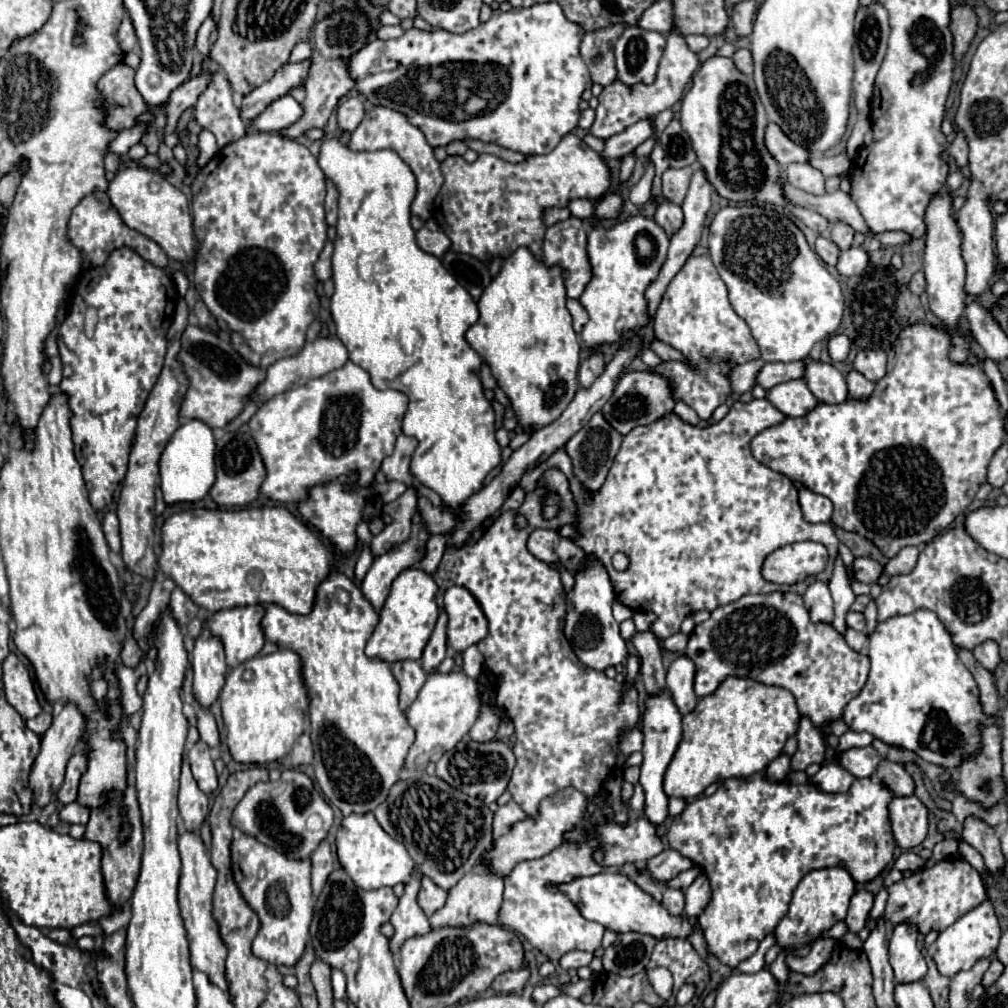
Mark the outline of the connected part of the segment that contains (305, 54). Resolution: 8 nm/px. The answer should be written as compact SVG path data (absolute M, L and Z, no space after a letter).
M301 40L301 42L293 48L293 52L291 52L291 56L289 56L289 64L305 62L309 56L311 56L311 44L309 44L309 40Z

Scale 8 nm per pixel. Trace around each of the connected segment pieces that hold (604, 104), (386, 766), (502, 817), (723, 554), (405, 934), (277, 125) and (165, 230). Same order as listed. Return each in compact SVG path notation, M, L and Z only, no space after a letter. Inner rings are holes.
M671 30L667 36L667 46L665 46L661 64L659 64L657 80L651 86L629 88L629 86L623 86L623 82L619 82L619 80L615 80L611 86L605 86L599 96L599 108L595 110L597 112L595 122L589 132L597 138L607 140L607 138L623 132L627 126L635 124L637 120L651 118L667 108L673 108L681 100L685 86L691 82L691 78L699 70L699 66L701 66L699 56L693 50L689 50L685 36L679 30Z
M333 572L327 582L323 582L317 590L317 600L315 600L315 606L313 606L313 612L307 614L307 616L301 616L301 614L291 614L287 610L283 610L281 606L275 606L275 604L269 604L267 606L267 612L265 612L265 618L261 622L263 626L263 632L265 632L265 638L271 640L273 644L277 644L279 648L287 648L287 650L295 650L301 660L303 660L303 678L305 678L305 686L309 690L309 698L311 698L311 704L309 704L309 718L311 718L311 740L313 740L313 750L315 750L315 760L313 760L313 768L315 768L315 778L317 778L317 784L321 786L325 798L331 802L331 806L337 806L343 816L349 816L349 814L369 814L373 812L379 804L383 804L389 796L389 790L393 784L397 784L401 780L401 772L405 768L405 758L407 758L407 752L411 748L411 744L415 742L415 730L409 726L407 722L407 716L405 712L401 712L399 708L399 684L395 682L395 676L391 674L391 668L387 662L381 662L381 660L369 660L365 656L365 644L369 640L369 636L373 634L375 626L379 622L379 614L377 610L371 606L371 602L361 594L361 590L341 572ZM341 594L347 594L349 596L349 602L339 602L339 596Z
M511 800L505 806L499 806L495 816L493 816L493 840L497 840L499 836L507 834L511 830L511 826L519 820L523 820L527 814Z
M767 398L751 400L749 404L735 402L721 422L707 428L691 426L671 412L667 414L667 418L661 418L651 426L637 426L635 430L631 430L631 434L623 436L615 462L603 486L595 494L583 488L581 482L575 478L571 470L571 458L565 452L565 448L559 448L555 454L551 454L551 458L547 458L547 462L523 474L519 484L523 488L537 484L545 470L549 468L559 468L567 476L579 508L579 530L583 534L579 540L575 540L575 544L595 554L603 562L603 566L607 566L619 602L633 610L641 612L651 610L657 614L657 620L653 622L651 630L655 630L659 638L667 638L679 632L681 620L697 610L711 612L723 604L739 600L745 594L767 594L775 590L803 594L805 588L813 582L813 578L829 582L837 544L833 526L829 522L827 524L805 522L799 510L797 488L793 486L793 482L785 474L775 472L761 464L759 460L755 460L749 448L755 434L783 420L785 414L781 414ZM801 540L819 542L829 550L827 568L821 574L809 576L803 582L791 586L771 584L763 580L761 568L765 558L777 548ZM615 552L625 552L629 556L631 566L627 572L617 572L611 566L611 558Z
M415 866L411 872L411 880L405 884L403 896L399 898L399 906L395 908L395 912L391 916L391 924L395 926L395 934L389 940L391 952L397 952L407 938L423 936L431 930L427 916L423 914L423 910L417 904L417 892L421 888L421 878L423 878L423 874L421 874L419 866Z
M281 96L273 100L255 120L249 122L253 132L281 132L301 118L303 110L293 96Z
M145 166L119 168L115 178L109 182L107 196L117 208L121 220L129 228L155 240L167 252L169 258L181 262L195 258L193 252L197 242L193 238L193 218L189 214L189 202L185 194L173 184L169 184L157 170Z

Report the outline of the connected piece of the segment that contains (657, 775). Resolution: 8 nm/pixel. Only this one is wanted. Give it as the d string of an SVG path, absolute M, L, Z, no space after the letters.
M659 690L651 694L645 702L643 712L643 764L641 764L641 786L645 790L645 816L659 826L659 834L665 834L665 820L667 820L667 796L663 794L663 774L669 766L679 742L681 742L681 712L677 710L671 694L667 690Z

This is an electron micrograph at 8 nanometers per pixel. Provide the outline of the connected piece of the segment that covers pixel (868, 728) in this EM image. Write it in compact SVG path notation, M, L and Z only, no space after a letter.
M917 610L907 616L895 616L877 624L869 634L867 656L871 660L871 672L865 688L857 698L847 704L843 720L855 732L869 732L889 746L903 748L919 758L955 770L959 762L971 756L979 748L979 728L989 724L979 704L979 690L971 672L961 664L953 646L951 634L931 610Z

